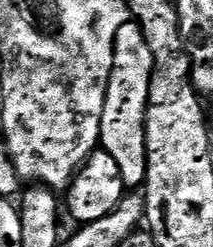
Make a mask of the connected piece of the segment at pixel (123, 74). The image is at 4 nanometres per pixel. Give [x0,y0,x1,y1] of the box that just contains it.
[100,19,153,191]

